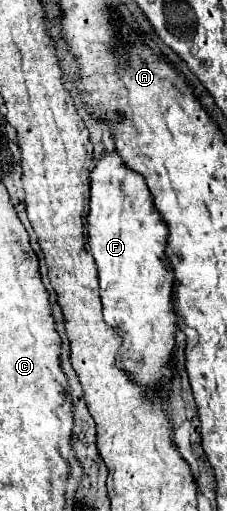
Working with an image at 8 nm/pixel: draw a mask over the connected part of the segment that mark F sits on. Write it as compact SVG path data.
M113 149L113 151L103 151L103 157L97 161L95 169L91 171L91 199L89 199L89 215L87 215L87 235L89 235L89 249L91 249L91 255L97 263L97 269L99 269L99 285L101 285L101 303L103 303L103 319L107 325L115 327L117 333L123 337L123 347L119 351L121 355L121 367L133 377L133 381L139 381L139 385L143 385L145 389L153 389L153 387L161 387L163 385L163 379L165 377L171 377L171 367L167 365L171 361L171 353L173 353L173 347L175 347L175 331L177 331L177 319L175 319L175 313L173 313L173 301L171 301L171 295L173 295L173 269L165 257L165 247L167 247L167 225L163 221L163 217L159 215L159 211L155 209L153 205L153 197L147 189L147 183L145 183L145 177L135 173L133 169L129 169L123 159L119 157L119 153Z

